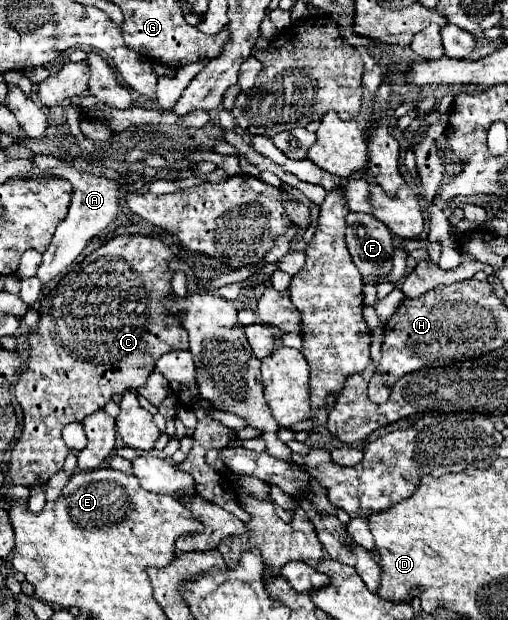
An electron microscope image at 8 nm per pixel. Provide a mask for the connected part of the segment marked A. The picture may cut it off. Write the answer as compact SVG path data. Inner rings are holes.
M33 155L31 157L33 163L37 165L37 169L45 175L55 175L55 177L63 177L73 185L73 195L71 195L71 205L69 205L69 213L65 217L65 221L57 227L57 233L53 235L51 245L47 247L47 251L43 253L43 263L39 265L37 277L41 283L49 283L53 277L57 277L59 273L63 273L77 257L79 253L85 249L85 245L97 235L101 233L109 223L113 223L117 219L119 213L119 199L121 199L121 185L117 181L107 181L101 177L95 177L87 171L77 171L73 167L67 167L61 159L51 157L51 155Z

